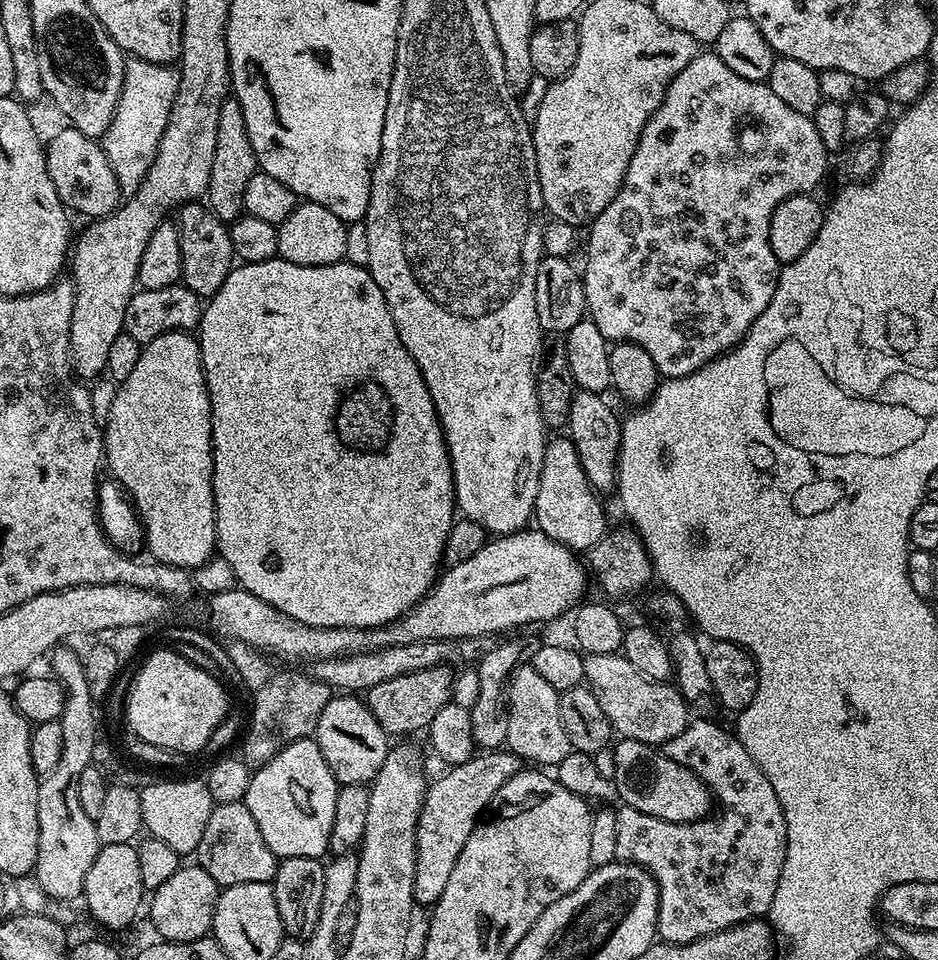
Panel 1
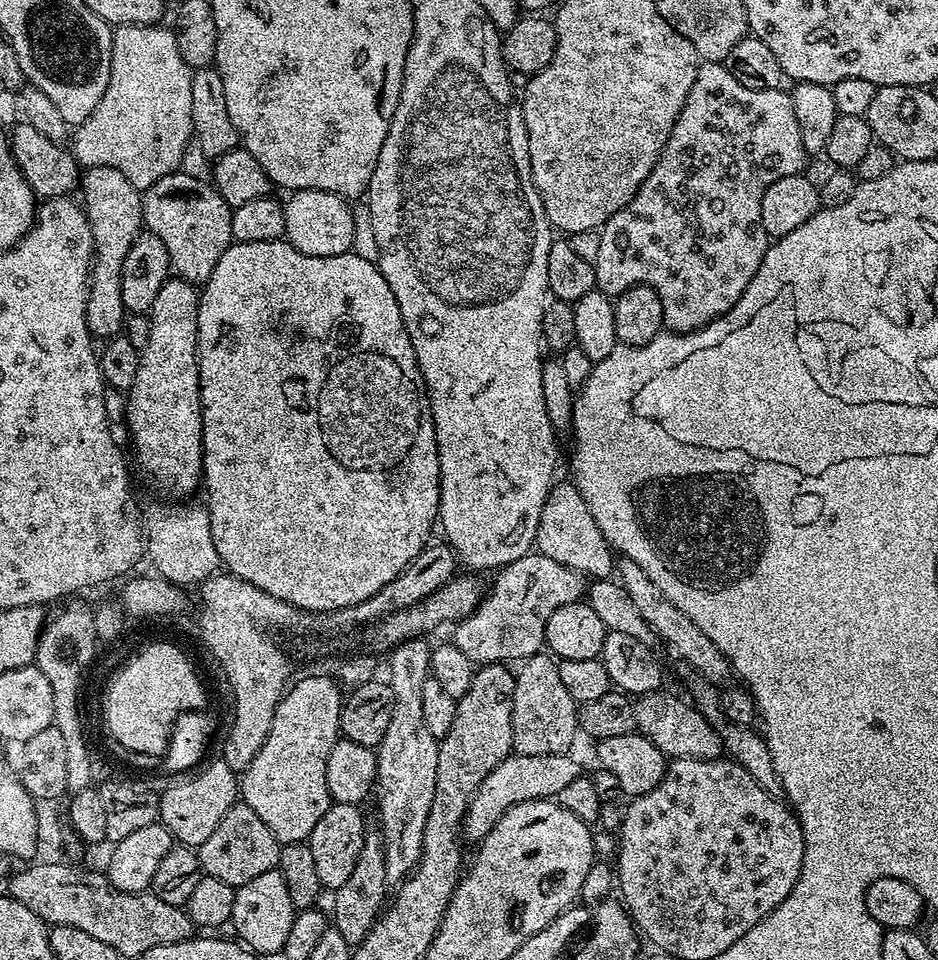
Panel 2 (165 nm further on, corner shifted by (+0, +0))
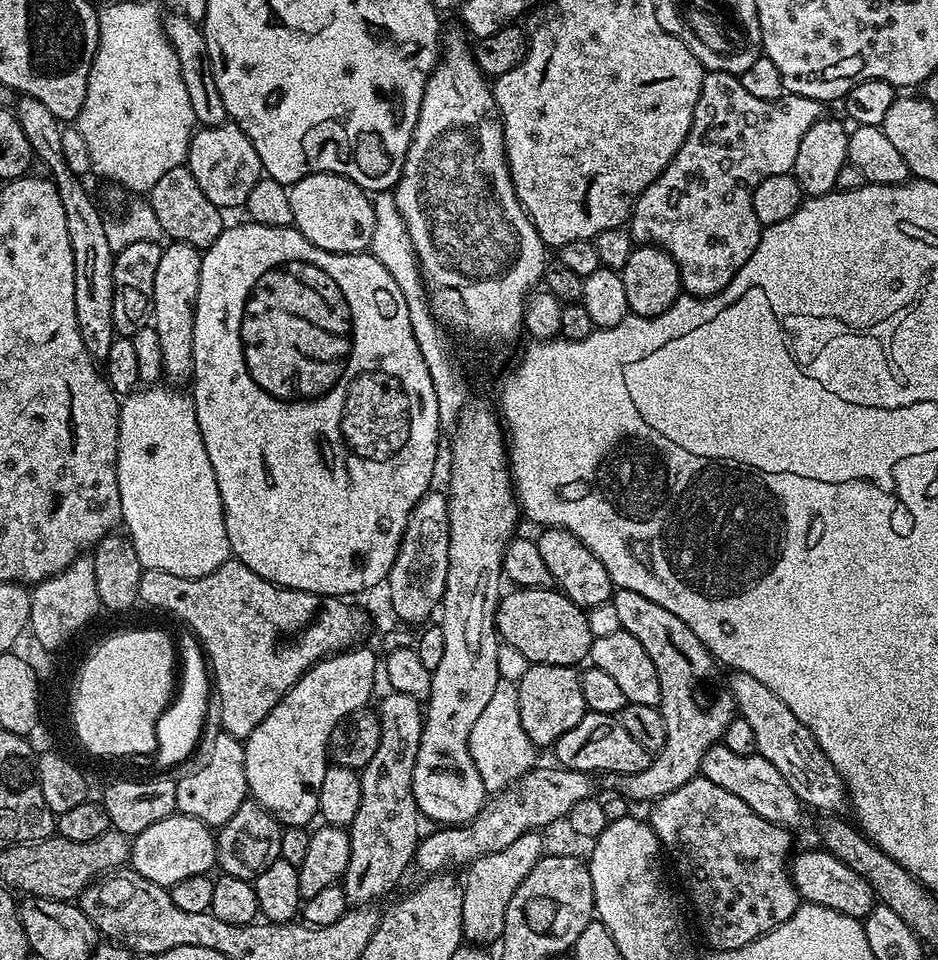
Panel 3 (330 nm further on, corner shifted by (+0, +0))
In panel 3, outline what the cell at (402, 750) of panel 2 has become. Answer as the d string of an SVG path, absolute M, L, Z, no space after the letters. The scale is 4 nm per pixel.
M429 490L414 506L394 558L394 566L386 581L392 612L404 626L423 625L433 619L446 590L446 574L450 566L450 522L448 498L443 491Z

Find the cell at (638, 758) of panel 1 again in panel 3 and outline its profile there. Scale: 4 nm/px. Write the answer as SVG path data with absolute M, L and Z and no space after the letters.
M590 711L585 712L582 722L578 722L574 730L566 730L566 734L556 740L554 751L555 763L559 767L589 774L638 774L652 764L653 757L653 753L647 752L640 743L634 742L634 738L630 738L630 734L626 734L626 730L622 730L619 722L614 722L613 716Z

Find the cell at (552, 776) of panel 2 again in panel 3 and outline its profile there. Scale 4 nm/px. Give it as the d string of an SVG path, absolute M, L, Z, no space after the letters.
M616 588L612 593L610 609L616 615L616 620L623 631L634 634L638 643L650 654L650 662L654 662L654 670L658 670L658 682L660 683L660 713L666 722L666 742L662 750L652 757L652 764L646 766L638 774L622 774L621 772L605 772L599 777L598 784L625 796L628 800L648 800L655 802L661 800L666 794L674 794L680 786L686 786L695 776L700 775L702 758L706 750L710 750L716 744L721 743L726 734L726 728L732 720L737 719L737 707L735 698L728 689L725 677L720 677L721 665L710 654L707 646L700 641L698 634L682 622L682 618L670 614L666 606L658 606L658 602L650 602L650 598L642 598L635 590Z

